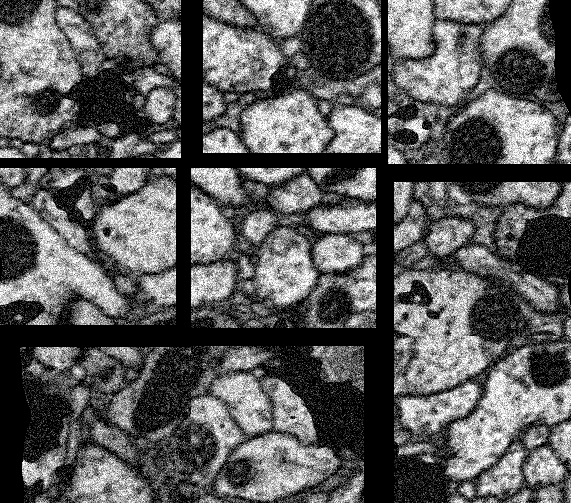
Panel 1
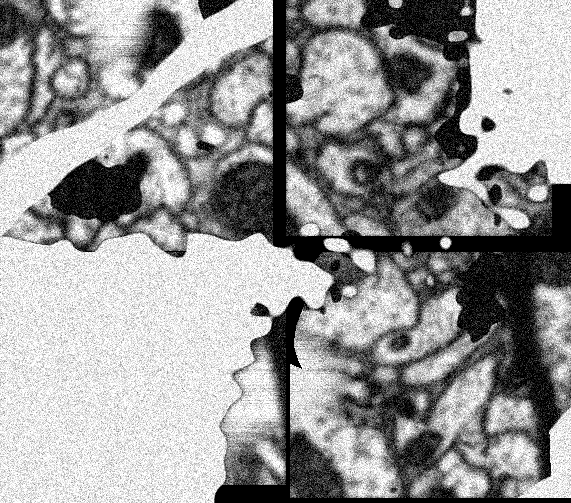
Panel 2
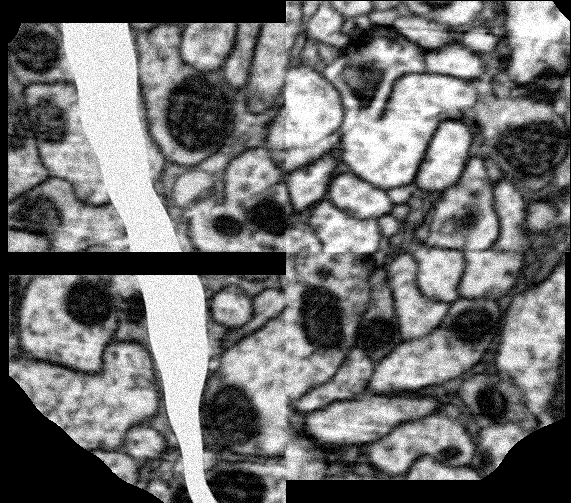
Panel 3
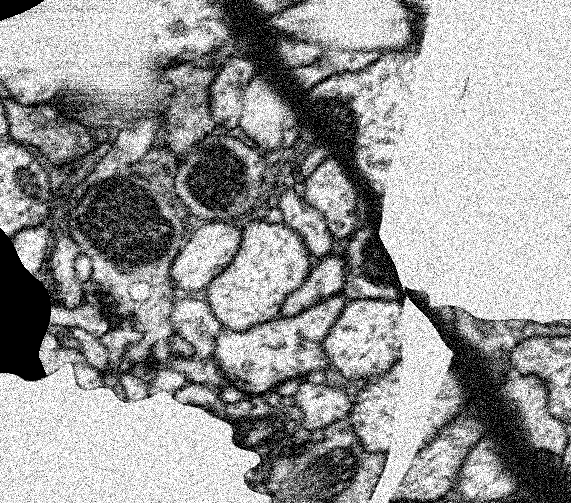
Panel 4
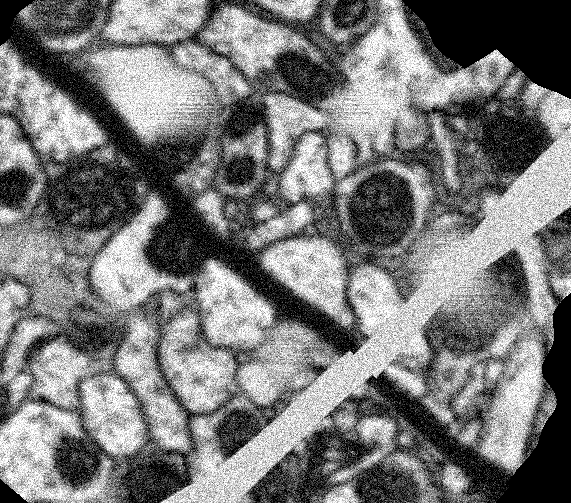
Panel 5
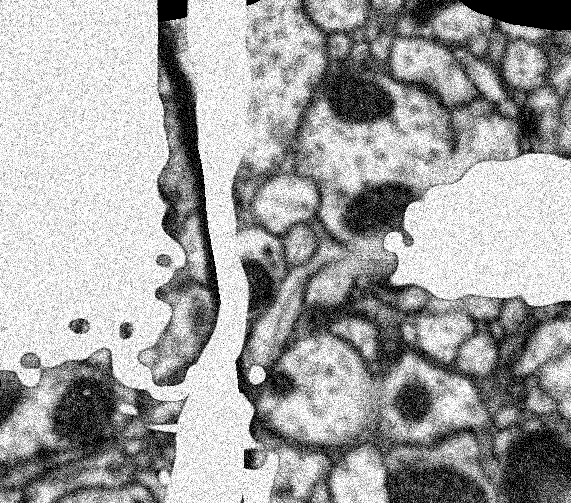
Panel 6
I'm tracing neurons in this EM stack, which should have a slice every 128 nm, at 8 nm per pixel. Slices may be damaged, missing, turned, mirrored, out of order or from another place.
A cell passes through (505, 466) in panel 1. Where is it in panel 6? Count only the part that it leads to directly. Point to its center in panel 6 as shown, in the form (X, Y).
(561, 116)

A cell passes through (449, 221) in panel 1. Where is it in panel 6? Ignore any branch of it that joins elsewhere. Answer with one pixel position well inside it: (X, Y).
(288, 200)

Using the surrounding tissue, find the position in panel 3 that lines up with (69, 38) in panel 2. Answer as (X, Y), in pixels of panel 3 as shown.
(147, 359)

